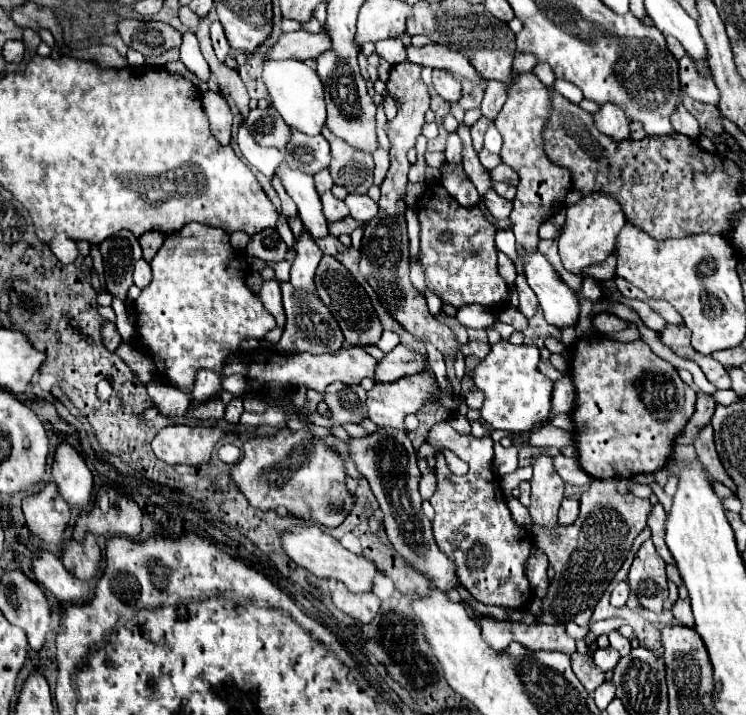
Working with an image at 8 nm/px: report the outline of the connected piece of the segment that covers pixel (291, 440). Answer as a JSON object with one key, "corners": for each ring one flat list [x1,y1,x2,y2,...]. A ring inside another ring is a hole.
{"corners":[[282,429,272,437,254,437,246,441,244,459,232,469,232,479,254,507,268,511,282,505,288,509,290,515,304,521,312,521,316,525,338,527,352,509,352,499,346,489,346,471,342,457,308,431]]}

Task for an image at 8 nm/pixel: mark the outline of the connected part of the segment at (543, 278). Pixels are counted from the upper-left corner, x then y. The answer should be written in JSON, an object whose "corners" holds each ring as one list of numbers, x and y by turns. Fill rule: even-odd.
{"corners":[[516,249,516,259,522,259,524,275,540,301,546,321,558,329,576,325,580,305,574,297,574,291,564,285,562,277,556,273,550,261,540,251,526,249]]}

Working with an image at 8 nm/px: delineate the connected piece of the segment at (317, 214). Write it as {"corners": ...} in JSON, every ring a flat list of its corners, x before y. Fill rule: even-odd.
{"corners":[[284,161,276,167,276,175,280,177,286,193,292,197,292,201,298,207,300,219,304,223,304,229,314,237,326,237,328,235,328,221,322,213,320,195,316,193,314,179,306,173,298,173,290,169]]}

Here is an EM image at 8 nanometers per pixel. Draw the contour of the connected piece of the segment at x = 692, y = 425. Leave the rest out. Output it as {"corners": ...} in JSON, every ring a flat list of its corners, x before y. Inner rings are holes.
{"corners":[[700,393,698,399,696,399,696,411,694,411,694,415,690,417,690,421,686,423,686,427,682,429,682,433,676,437,676,443,692,445,694,437,698,435,698,431,700,431,704,425,710,423,712,413,714,413,714,407,716,407,716,403,710,399,710,395]]}

